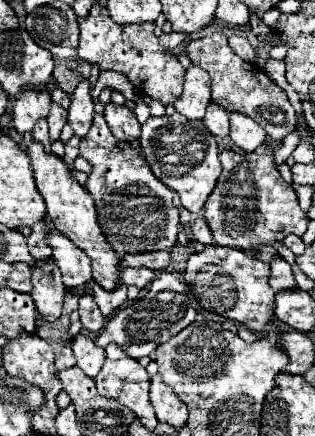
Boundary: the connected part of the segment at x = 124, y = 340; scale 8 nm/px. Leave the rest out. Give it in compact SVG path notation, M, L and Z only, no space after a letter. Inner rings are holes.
M138 299L130 307L118 311L104 327L102 333L94 337L94 343L98 347L106 347L108 343L116 343L126 355L132 359L140 359L144 355L152 355L156 347L164 341L168 341L172 335L180 333L184 327L188 327L196 319L196 309L188 303L158 303L156 299Z

